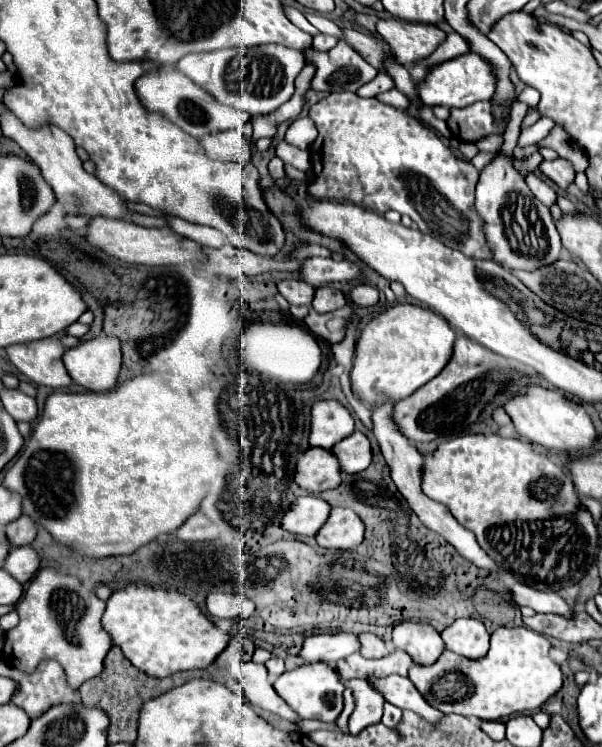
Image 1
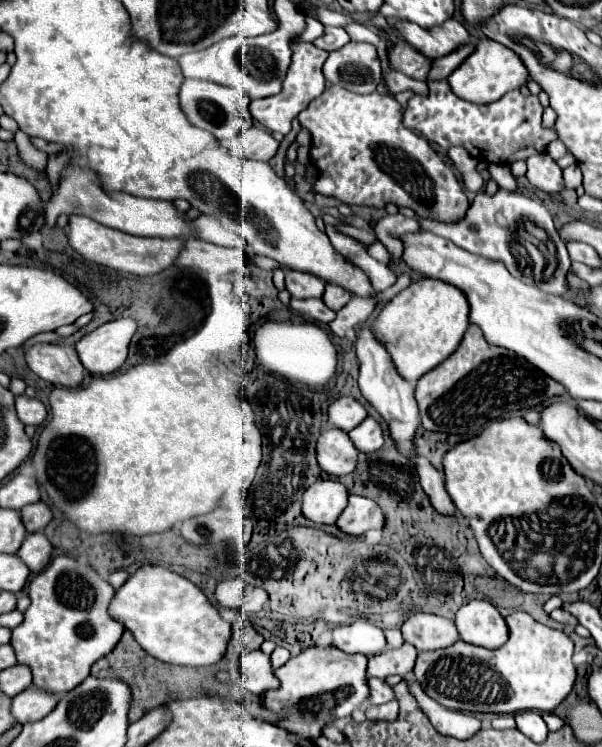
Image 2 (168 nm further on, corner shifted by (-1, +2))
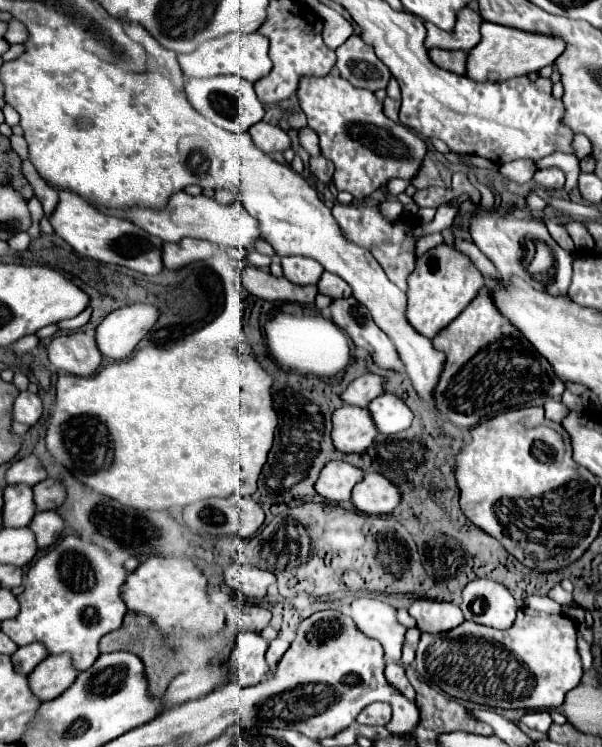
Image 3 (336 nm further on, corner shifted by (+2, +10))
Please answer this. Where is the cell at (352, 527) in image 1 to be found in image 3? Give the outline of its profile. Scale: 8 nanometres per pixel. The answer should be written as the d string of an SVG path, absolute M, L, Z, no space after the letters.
M367 473L363 481L353 487L353 503L357 511L365 515L389 515L399 505L399 501L401 501L401 491L397 489L397 485L393 485L393 481L389 481L381 473Z

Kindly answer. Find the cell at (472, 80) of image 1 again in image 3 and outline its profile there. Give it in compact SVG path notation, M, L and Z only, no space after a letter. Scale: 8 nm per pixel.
M487 21L481 25L481 35L481 43L469 51L467 59L467 77L473 77L475 81L505 81L511 77L527 75L531 71L539 71L545 65L553 65L555 59L565 51L565 41L561 41L559 37L523 33Z

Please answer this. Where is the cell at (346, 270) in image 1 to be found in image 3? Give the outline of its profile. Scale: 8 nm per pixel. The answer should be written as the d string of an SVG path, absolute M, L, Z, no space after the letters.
M337 203L333 207L333 217L339 221L345 235L353 243L369 249L375 255L375 259L381 263L387 277L401 291L407 291L407 275L415 269L415 245L417 245L417 239L413 235L413 229L417 227L419 219L415 219L413 215L401 213L395 221L389 221L389 219L385 219L385 215L375 205L373 207L355 207L355 205L341 205L341 203Z

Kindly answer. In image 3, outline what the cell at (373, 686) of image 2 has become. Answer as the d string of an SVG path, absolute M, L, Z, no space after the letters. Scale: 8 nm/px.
M397 663L387 665L385 675L387 675L387 681L389 681L393 687L397 687L407 699L411 699L411 701L415 699L415 689L409 685L409 679L407 679L407 675L405 675L405 667L403 667L403 665L397 665Z

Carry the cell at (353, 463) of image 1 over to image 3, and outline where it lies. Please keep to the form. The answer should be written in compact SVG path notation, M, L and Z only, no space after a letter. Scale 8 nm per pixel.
M383 393L375 397L369 403L369 411L373 417L373 423L377 425L379 433L393 435L403 429L407 429L413 421L411 409L405 405L405 401L393 393Z

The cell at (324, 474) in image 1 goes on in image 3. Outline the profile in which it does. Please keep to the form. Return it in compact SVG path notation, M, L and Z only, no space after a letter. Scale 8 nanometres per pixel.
M343 405L333 413L333 443L345 453L363 453L375 439L377 427L369 417L369 409Z

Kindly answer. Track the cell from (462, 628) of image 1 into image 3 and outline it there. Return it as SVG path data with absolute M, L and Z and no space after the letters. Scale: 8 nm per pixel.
M475 579L465 585L459 607L465 619L495 629L509 629L515 621L519 603L503 583Z

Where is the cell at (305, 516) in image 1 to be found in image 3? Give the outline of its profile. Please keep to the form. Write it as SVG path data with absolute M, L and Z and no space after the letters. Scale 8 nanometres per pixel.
M341 459L329 461L317 483L315 489L319 495L323 495L329 503L347 503L351 501L351 489L363 479L363 471L351 463L345 463Z

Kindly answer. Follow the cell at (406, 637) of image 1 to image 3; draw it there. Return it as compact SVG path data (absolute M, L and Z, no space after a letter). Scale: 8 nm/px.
M415 599L409 607L409 613L417 619L417 627L423 633L449 631L455 625L465 621L459 605L451 601L433 601L433 599Z

